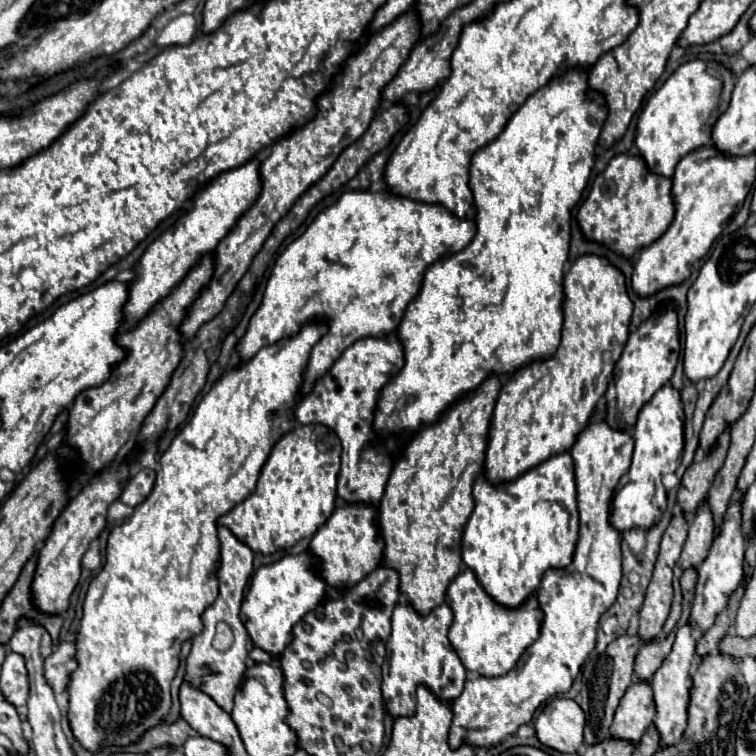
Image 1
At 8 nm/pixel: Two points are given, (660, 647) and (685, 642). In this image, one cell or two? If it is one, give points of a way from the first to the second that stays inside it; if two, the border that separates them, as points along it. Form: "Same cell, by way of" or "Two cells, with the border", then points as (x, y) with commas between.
Two cells, with the border (650, 681), (655, 672), (661, 667), (661, 664), (663, 664), (663, 660), (671, 653), (671, 648), (676, 638), (676, 629)

